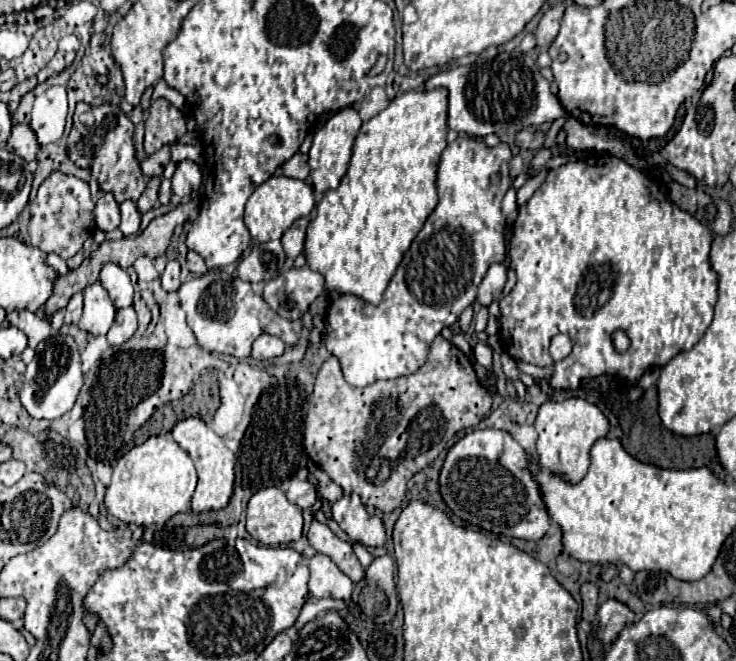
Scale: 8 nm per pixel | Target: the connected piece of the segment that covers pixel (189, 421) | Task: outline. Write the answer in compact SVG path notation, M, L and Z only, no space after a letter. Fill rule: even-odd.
M186 418L180 420L172 428L172 438L190 454L194 466L198 470L198 486L192 496L192 512L202 514L208 510L220 510L230 502L232 486L234 486L234 464L236 456L224 444L224 440L200 418Z

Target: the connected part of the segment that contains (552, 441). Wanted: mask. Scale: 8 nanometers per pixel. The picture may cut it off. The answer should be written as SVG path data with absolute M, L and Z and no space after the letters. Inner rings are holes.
M548 398L536 416L536 456L540 464L552 472L564 474L568 482L580 482L590 466L590 448L592 444L608 434L608 418L602 414L602 410L584 400L584 398L566 398L566 400L552 400Z

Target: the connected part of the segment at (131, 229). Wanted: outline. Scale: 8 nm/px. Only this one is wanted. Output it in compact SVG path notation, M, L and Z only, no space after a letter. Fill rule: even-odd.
M132 200L122 202L122 204L120 204L120 214L121 222L118 228L120 228L122 234L124 234L124 236L136 234L138 228L140 228L140 212L138 212L136 203L132 202Z

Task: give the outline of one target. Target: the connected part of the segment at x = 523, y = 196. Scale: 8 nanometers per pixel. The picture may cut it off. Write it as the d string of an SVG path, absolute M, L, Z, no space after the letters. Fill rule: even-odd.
M542 170L538 176L528 179L525 184L517 191L517 204L524 205L542 185L548 175L547 170Z

